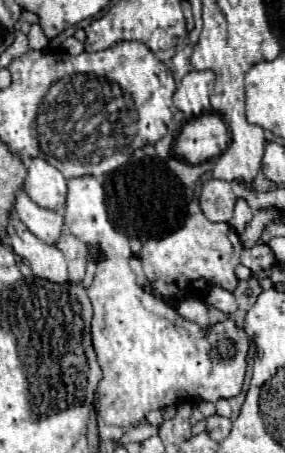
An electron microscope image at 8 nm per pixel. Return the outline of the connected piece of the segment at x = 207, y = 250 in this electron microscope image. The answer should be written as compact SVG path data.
M201 212L191 214L183 228L177 232L161 238L161 240L147 240L143 244L143 252L139 256L143 270L151 282L151 290L167 300L181 300L189 294L189 286L197 278L209 278L215 286L221 286L229 292L235 290L237 278L235 278L235 266L239 264L239 256L243 251L243 246L239 240L239 235L230 233L231 239L237 239L237 254L233 250L233 244L229 240L229 224L225 222L209 222Z

